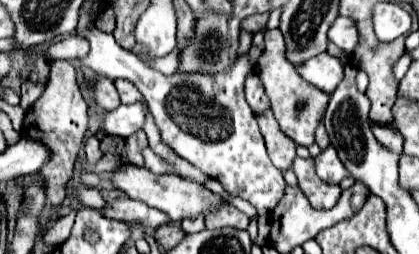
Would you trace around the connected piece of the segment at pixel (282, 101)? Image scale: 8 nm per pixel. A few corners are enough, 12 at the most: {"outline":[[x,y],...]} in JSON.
{"outline":[[278,29],[256,69],[282,133],[310,147],[330,95],[300,79]]}

